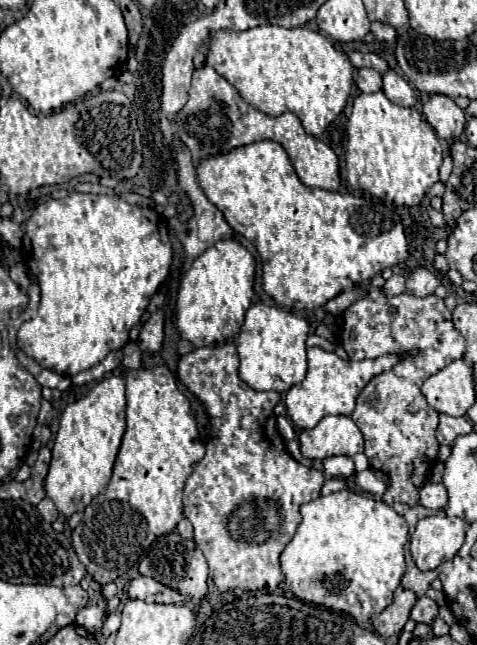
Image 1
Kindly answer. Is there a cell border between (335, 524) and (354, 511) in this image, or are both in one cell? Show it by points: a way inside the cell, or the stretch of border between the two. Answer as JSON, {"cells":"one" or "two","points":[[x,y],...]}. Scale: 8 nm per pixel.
{"cells":"one","points":[[344,518]]}

